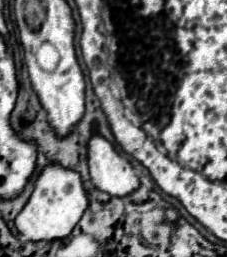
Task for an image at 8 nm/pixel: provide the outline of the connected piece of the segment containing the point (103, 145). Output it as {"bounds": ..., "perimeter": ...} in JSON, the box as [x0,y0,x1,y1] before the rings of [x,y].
{"bounds":[89,135,139,197],"perimeter":[[[101,135],[91,137],[89,171],[93,185],[113,197],[125,197],[139,189],[139,177],[133,165],[121,157],[115,147]]]}

